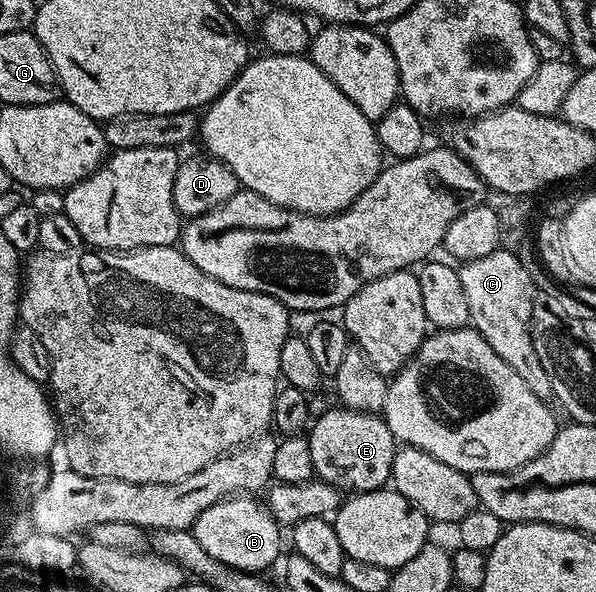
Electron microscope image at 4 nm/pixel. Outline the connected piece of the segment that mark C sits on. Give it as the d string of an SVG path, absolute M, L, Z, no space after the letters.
M499 248L491 252L491 256L479 256L479 260L460 263L456 271L467 296L469 326L478 330L500 358L515 368L515 373L527 388L531 388L531 392L535 392L535 396L549 404L554 401L549 367L539 360L539 352L535 352L531 329L535 297L533 278L521 263L521 256L512 250Z

